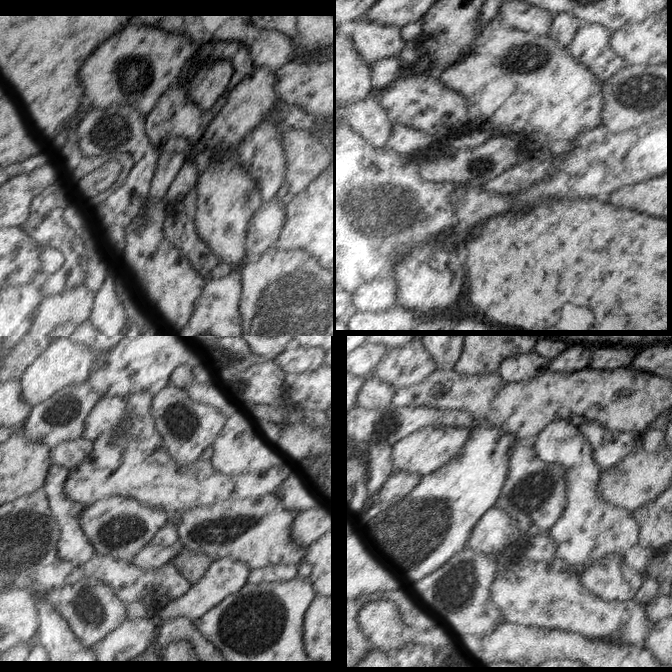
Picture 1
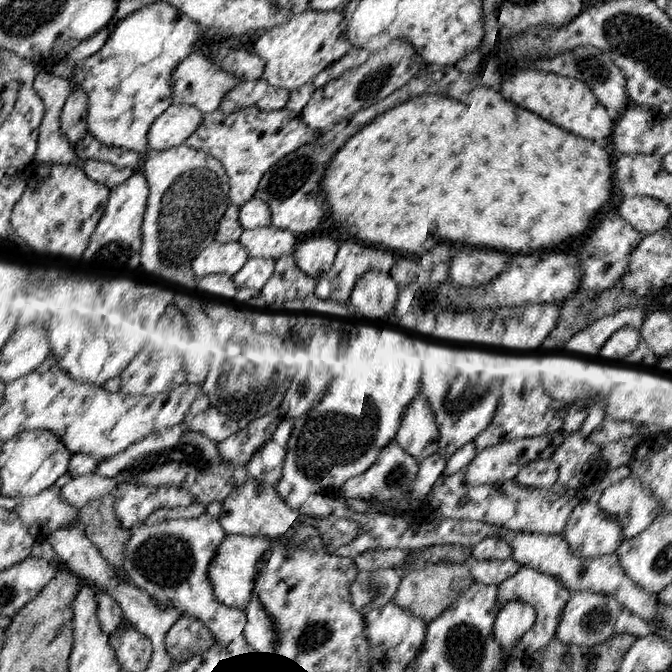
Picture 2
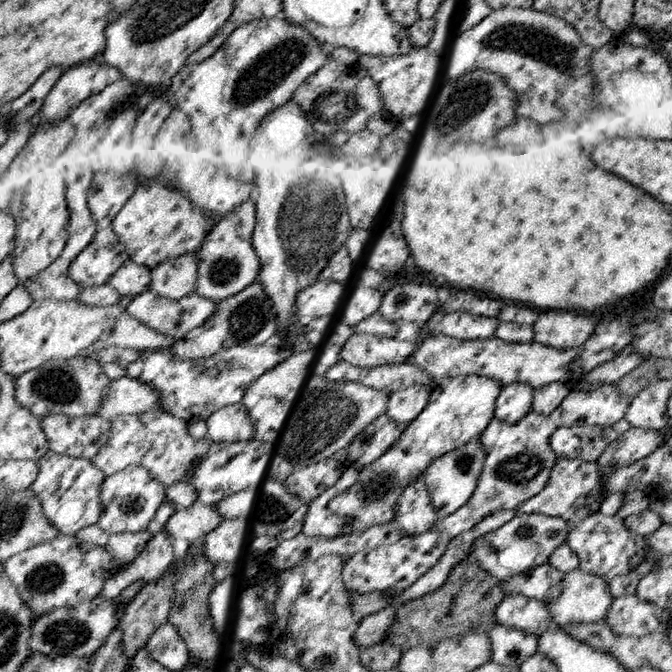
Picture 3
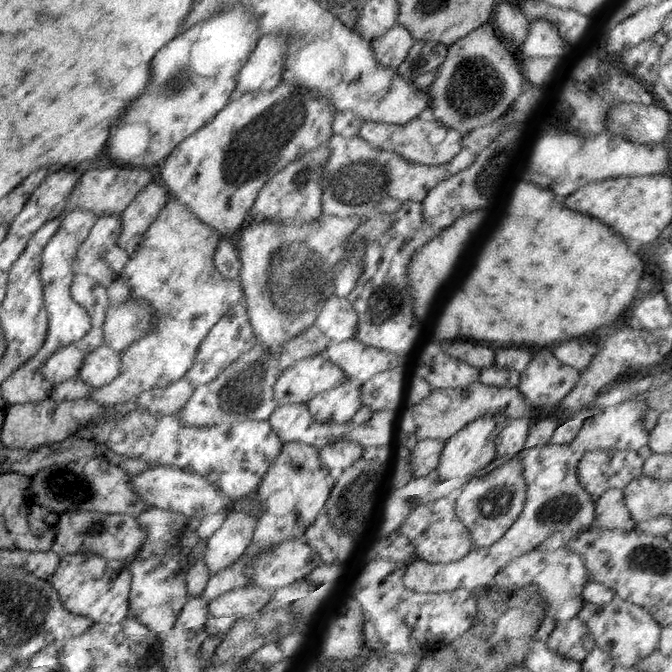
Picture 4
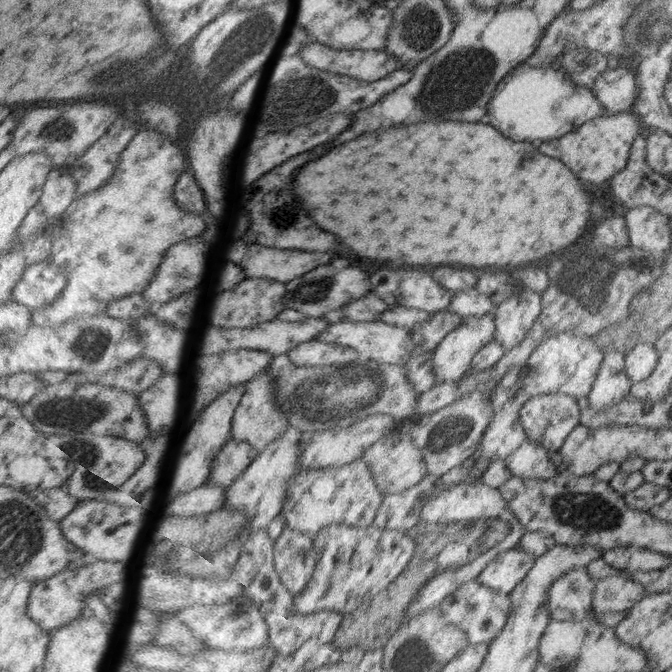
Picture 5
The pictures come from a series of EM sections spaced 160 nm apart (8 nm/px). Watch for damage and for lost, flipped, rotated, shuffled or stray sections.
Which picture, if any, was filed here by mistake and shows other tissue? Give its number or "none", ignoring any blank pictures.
none

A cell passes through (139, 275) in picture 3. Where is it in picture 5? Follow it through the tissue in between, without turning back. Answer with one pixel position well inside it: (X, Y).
(43, 282)

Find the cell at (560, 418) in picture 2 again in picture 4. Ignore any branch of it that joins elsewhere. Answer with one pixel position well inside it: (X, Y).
(612, 513)

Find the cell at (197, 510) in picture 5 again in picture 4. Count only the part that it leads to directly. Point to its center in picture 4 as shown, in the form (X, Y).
(245, 603)

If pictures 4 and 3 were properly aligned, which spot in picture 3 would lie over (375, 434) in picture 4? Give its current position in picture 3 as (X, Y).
(342, 350)

